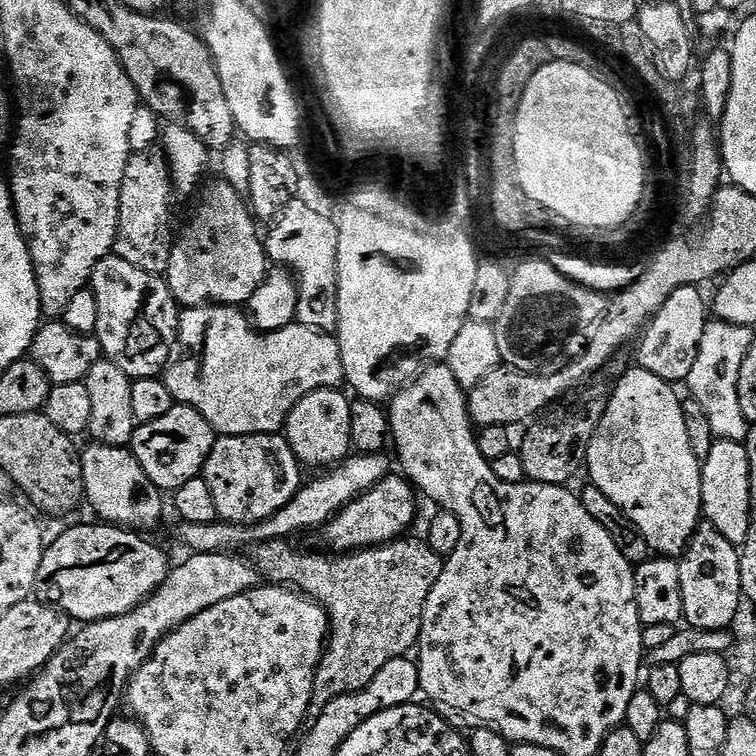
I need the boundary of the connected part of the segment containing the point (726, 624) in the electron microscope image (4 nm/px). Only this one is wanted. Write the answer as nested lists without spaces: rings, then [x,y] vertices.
[[[707,522],[701,523],[688,543],[688,549],[679,557],[682,578],[683,623],[698,630],[731,629],[738,612],[742,590],[742,570],[740,569],[740,548],[726,542],[718,530]]]

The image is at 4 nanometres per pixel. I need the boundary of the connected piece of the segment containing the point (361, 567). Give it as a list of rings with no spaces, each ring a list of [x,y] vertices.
[[[401,538],[390,544],[380,544],[377,548],[363,548],[360,552],[343,554],[303,552],[292,545],[291,539],[267,540],[265,544],[252,545],[252,565],[269,585],[299,590],[312,600],[317,600],[328,612],[330,631],[324,646],[324,657],[320,660],[314,678],[312,707],[308,710],[309,721],[316,720],[320,711],[330,706],[334,698],[342,698],[342,694],[354,694],[370,686],[370,682],[374,682],[374,674],[378,674],[386,662],[407,657],[411,653],[408,651],[412,647],[413,651],[420,644],[426,598],[430,598],[430,590],[434,590],[434,582],[438,582],[442,574],[444,560],[434,554],[434,550],[430,550],[427,539],[408,539]]]

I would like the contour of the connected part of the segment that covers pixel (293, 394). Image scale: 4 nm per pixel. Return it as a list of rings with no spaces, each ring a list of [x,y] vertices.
[[[209,304],[181,311],[180,338],[162,379],[175,403],[198,410],[220,436],[279,433],[290,410],[294,410],[306,394],[314,394],[323,388],[339,389],[345,383],[342,350],[333,333],[319,332],[299,322],[282,330],[257,332],[247,311],[230,304]]]

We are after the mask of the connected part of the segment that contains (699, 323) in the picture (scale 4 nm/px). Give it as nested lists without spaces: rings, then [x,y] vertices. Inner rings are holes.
[[[687,284],[670,298],[666,298],[663,306],[656,311],[656,315],[648,321],[639,337],[640,360],[639,367],[650,370],[658,378],[662,378],[667,384],[676,386],[687,381],[690,370],[694,370],[694,358],[698,358],[698,346],[702,346],[702,334],[710,322],[710,304],[699,287]]]

